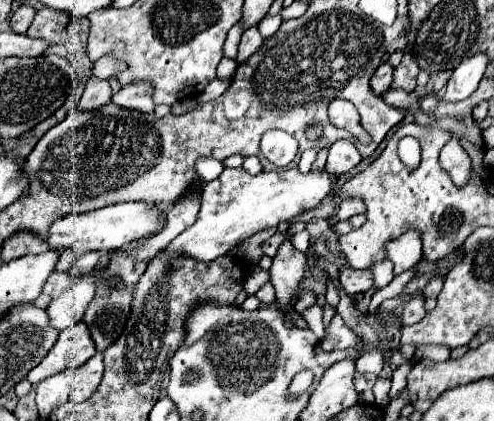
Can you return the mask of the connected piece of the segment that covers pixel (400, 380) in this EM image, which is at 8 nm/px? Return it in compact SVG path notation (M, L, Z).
M407 360L405 364L401 364L399 368L393 370L393 386L391 386L391 390L389 390L389 396L391 396L391 398L395 398L395 396L405 388L405 384L407 384L407 374L409 374L411 368L413 368L413 360Z

